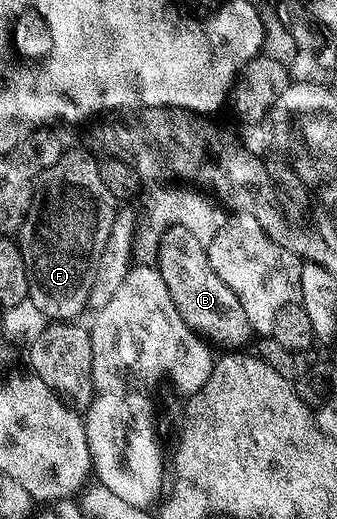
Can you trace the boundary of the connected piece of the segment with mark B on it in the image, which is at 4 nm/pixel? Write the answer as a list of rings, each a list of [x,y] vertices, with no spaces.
[[[172,226],[161,236],[156,252],[156,268],[159,277],[167,285],[180,317],[195,334],[211,344],[219,343],[226,347],[222,349],[245,348],[242,346],[250,339],[251,316],[246,314],[232,289],[228,289],[228,285],[224,285],[224,281],[216,277],[216,271],[208,261],[204,243],[189,226]]]

